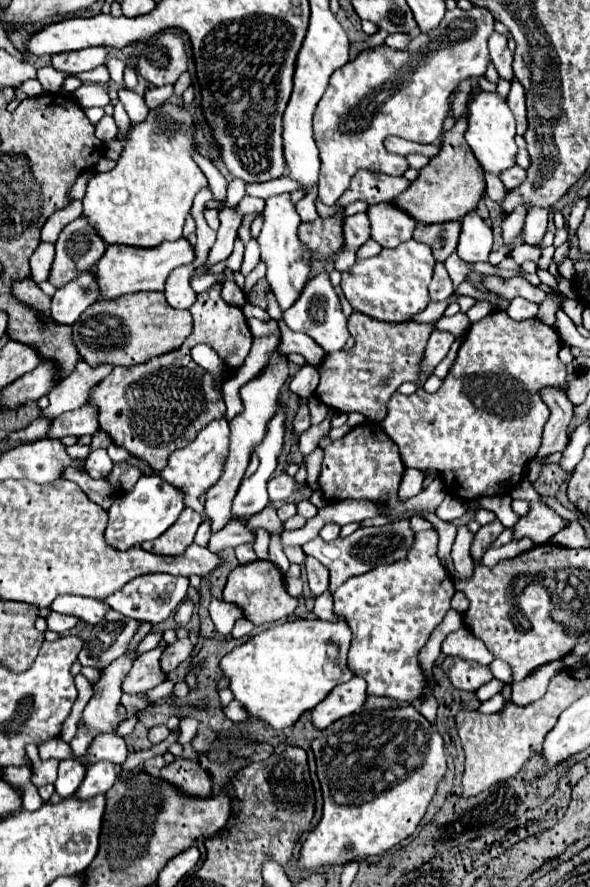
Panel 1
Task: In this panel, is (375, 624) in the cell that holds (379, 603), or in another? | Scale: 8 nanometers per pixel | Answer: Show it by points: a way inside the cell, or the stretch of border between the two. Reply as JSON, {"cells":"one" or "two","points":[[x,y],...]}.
{"cells":"one","points":[[385,617]]}

